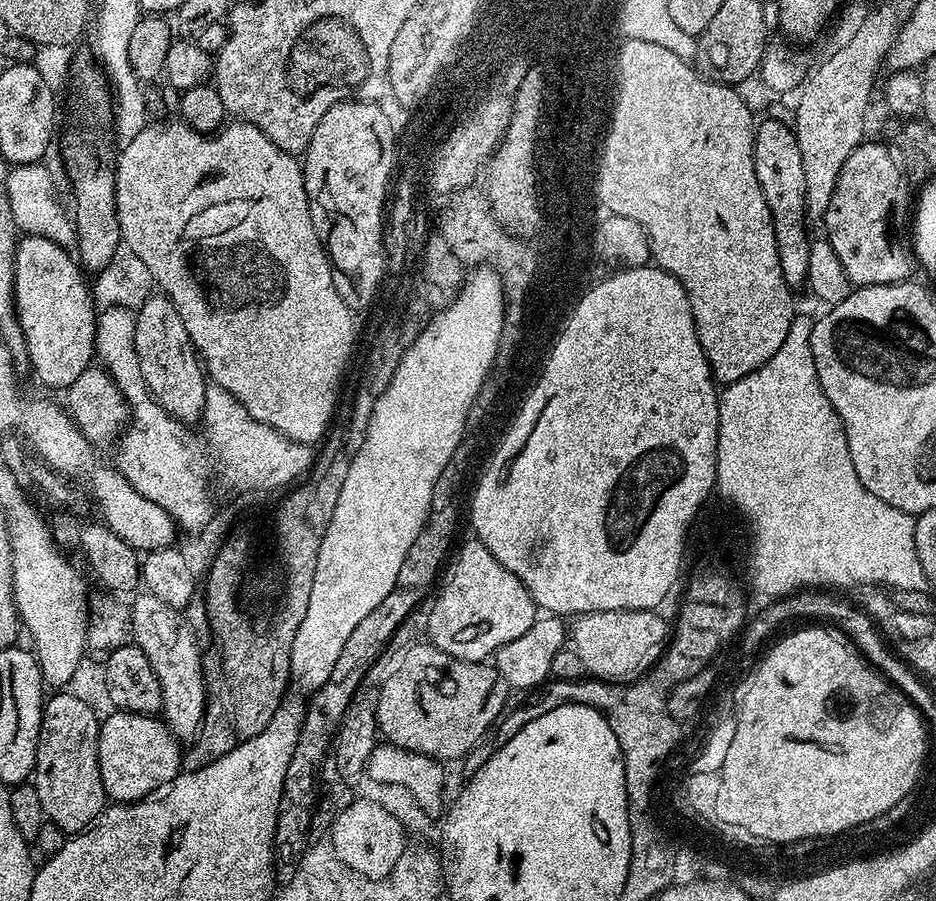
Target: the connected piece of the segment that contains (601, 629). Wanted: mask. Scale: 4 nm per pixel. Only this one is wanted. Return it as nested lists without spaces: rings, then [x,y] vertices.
[[[606,610],[605,612],[590,612],[587,614],[581,614],[571,621],[570,624],[570,647],[572,651],[578,654],[578,658],[582,658],[582,666],[584,667],[585,673],[589,677],[597,680],[605,680],[609,684],[625,685],[635,684],[641,677],[647,676],[653,668],[657,665],[657,661],[660,660],[661,656],[664,655],[666,645],[670,640],[670,624],[667,620],[664,621],[660,617],[661,613],[656,610]]]

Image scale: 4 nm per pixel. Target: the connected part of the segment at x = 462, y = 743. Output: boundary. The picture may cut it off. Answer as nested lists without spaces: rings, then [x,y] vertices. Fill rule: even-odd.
[[[417,642],[411,644],[408,649],[405,650],[404,655],[399,657],[398,663],[393,667],[390,678],[386,678],[386,682],[380,688],[378,694],[378,706],[376,707],[376,727],[379,735],[383,737],[385,741],[399,748],[405,748],[411,752],[417,752],[423,756],[429,756],[431,760],[439,760],[441,762],[449,762],[448,760],[460,760],[484,735],[489,732],[490,729],[501,719],[502,713],[505,711],[506,706],[504,703],[508,700],[510,695],[510,689],[508,684],[502,678],[502,674],[492,662],[481,662],[479,660],[459,660],[454,658],[450,654],[446,654],[442,650],[438,650],[430,642]]]

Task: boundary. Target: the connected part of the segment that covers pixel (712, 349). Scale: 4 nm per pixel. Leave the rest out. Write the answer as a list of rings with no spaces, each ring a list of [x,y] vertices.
[[[626,39],[615,53],[615,66],[614,76],[618,80],[618,113],[616,124],[610,125],[608,152],[602,157],[602,202],[607,202],[615,212],[624,212],[626,218],[634,218],[636,222],[640,222],[642,230],[648,236],[649,250],[652,259],[656,261],[656,267],[671,274],[686,290],[692,317],[696,323],[698,342],[708,359],[713,380],[720,386],[733,384],[738,382],[738,378],[746,378],[746,374],[758,370],[758,366],[762,366],[770,358],[774,358],[774,354],[778,354],[778,346],[782,346],[782,342],[786,342],[786,334],[790,334],[794,315],[792,309],[794,292],[788,287],[782,274],[782,262],[778,258],[778,246],[774,242],[774,222],[770,218],[766,198],[762,198],[762,186],[758,186],[758,174],[754,170],[756,129],[752,112],[748,109],[747,102],[736,93],[739,91],[735,87],[701,74],[689,61],[678,58],[678,54],[666,50],[666,46],[654,46],[654,42]]]

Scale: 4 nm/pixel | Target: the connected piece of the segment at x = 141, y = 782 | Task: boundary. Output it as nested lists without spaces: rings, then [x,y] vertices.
[[[119,710],[109,713],[108,717],[105,715],[101,719],[98,738],[98,770],[102,774],[104,794],[109,801],[134,804],[159,793],[180,775],[182,744],[172,735],[163,719],[156,716]]]

